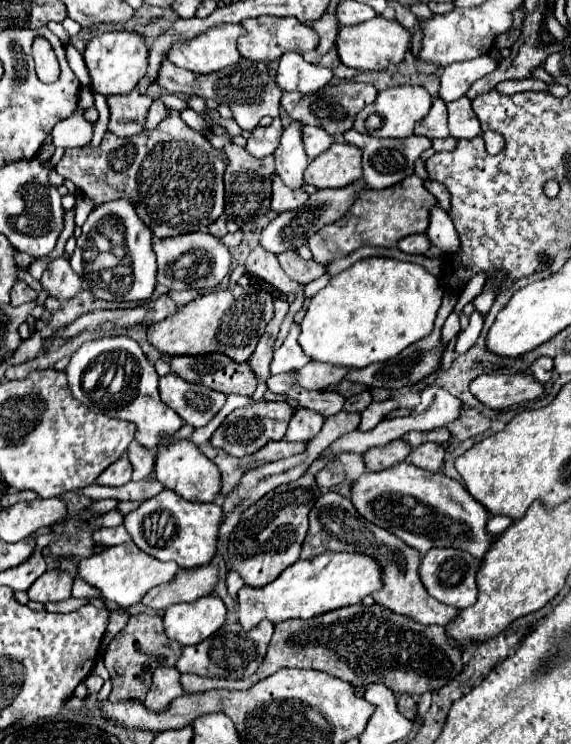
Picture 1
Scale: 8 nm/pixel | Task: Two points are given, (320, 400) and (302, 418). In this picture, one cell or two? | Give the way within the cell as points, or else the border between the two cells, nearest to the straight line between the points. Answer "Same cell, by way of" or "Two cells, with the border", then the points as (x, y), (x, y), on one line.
Two cells, with the border (286, 394), (287, 397), (290, 397), (291, 399), (298, 401), (303, 407), (311, 409), (311, 411), (316, 411), (317, 413), (324, 415), (326, 418)

